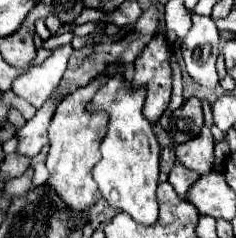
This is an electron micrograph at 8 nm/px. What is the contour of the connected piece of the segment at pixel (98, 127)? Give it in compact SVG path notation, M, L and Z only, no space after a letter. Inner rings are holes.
M106 78L92 80L88 86L74 90L60 102L56 114L48 128L50 152L46 156L46 166L50 172L48 186L56 192L56 196L74 212L86 212L96 206L98 186L92 178L92 168L100 160L100 142L106 132L106 114L104 112L86 112L86 104L92 100L96 90L106 82Z

